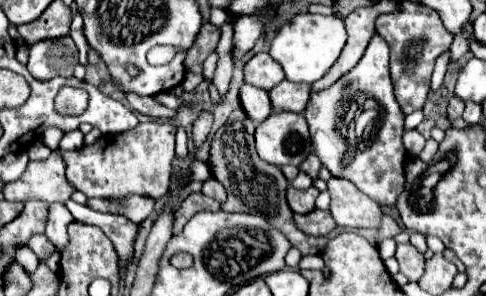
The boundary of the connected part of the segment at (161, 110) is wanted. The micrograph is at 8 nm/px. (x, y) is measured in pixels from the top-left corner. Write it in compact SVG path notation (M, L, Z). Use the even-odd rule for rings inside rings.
M126 94L126 100L130 102L130 106L136 112L140 112L144 116L152 116L152 118L174 118L174 114L176 114L176 110L168 110L168 108L156 104L152 96L150 98L142 98L142 96L134 96L134 94Z

